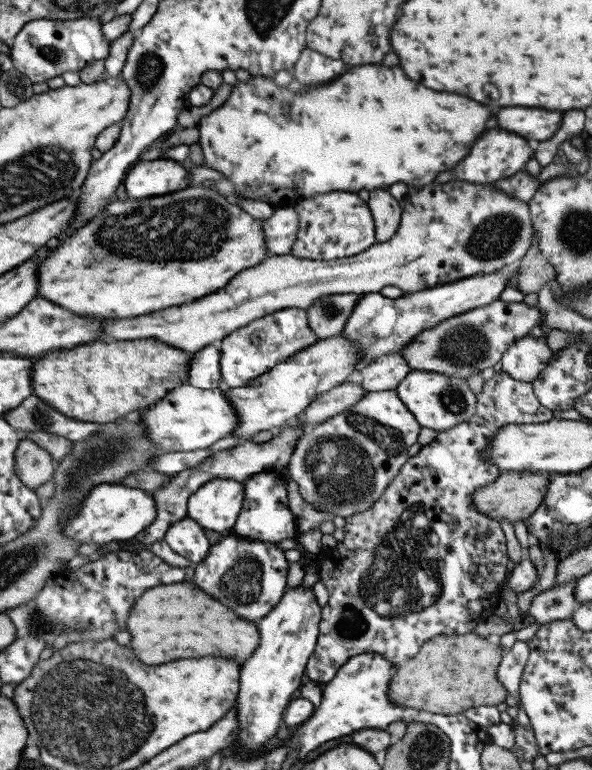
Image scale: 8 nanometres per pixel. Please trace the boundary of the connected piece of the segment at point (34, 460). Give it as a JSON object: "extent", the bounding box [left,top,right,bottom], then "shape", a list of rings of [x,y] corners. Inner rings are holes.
{"extent":[15,438,56,491],"shape":[[[28,438],[21,439],[18,443],[15,464],[18,478],[33,491],[48,480],[52,480],[56,467],[51,454]]]}

